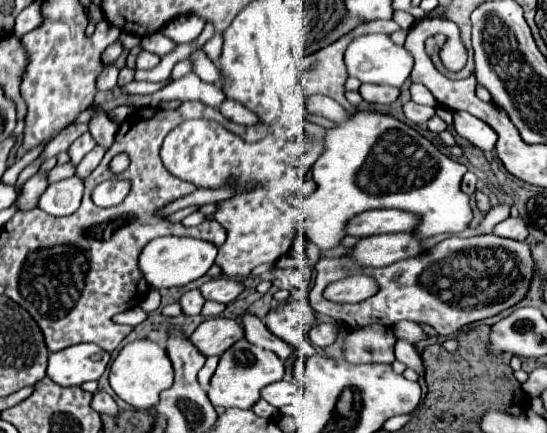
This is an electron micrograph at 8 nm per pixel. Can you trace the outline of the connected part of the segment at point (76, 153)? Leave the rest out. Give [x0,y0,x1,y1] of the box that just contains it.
[68,134,96,164]

